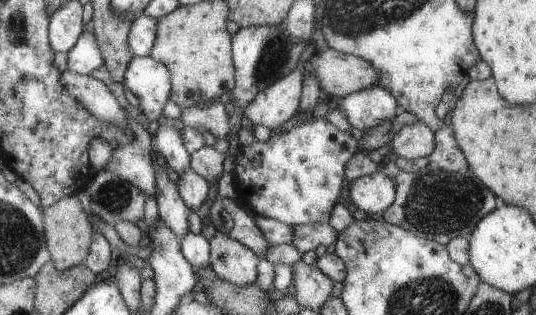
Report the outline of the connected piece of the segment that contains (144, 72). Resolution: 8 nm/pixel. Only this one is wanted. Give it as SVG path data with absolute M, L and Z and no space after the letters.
M132 56L122 84L137 97L138 108L147 121L154 124L171 91L171 74L167 66L149 56Z

